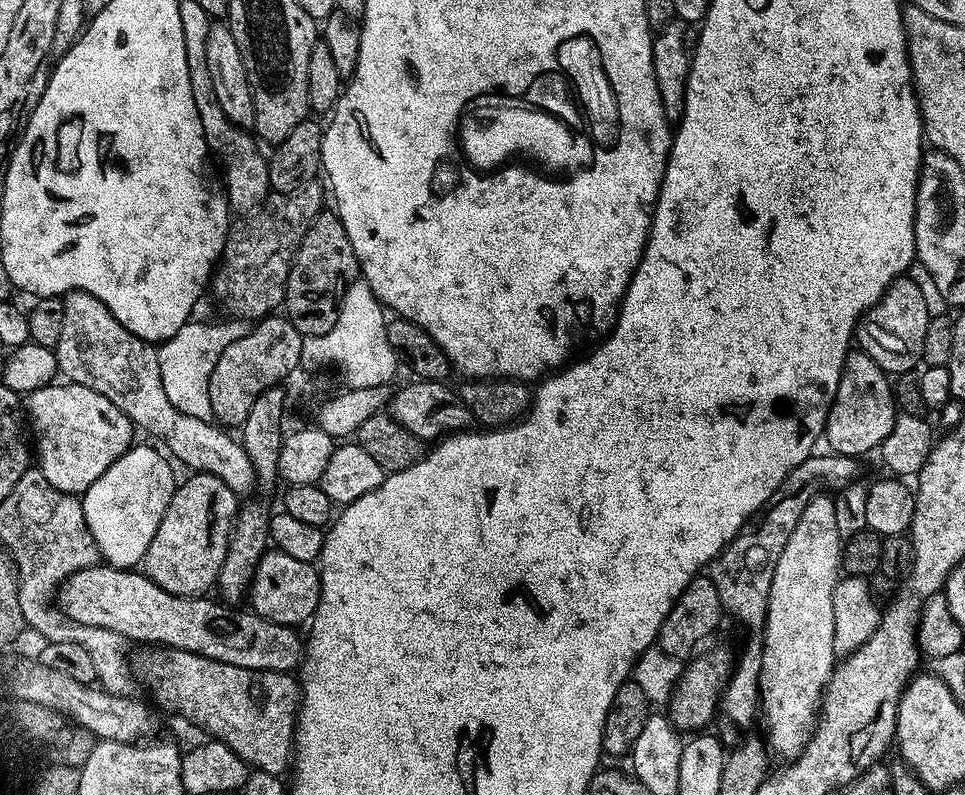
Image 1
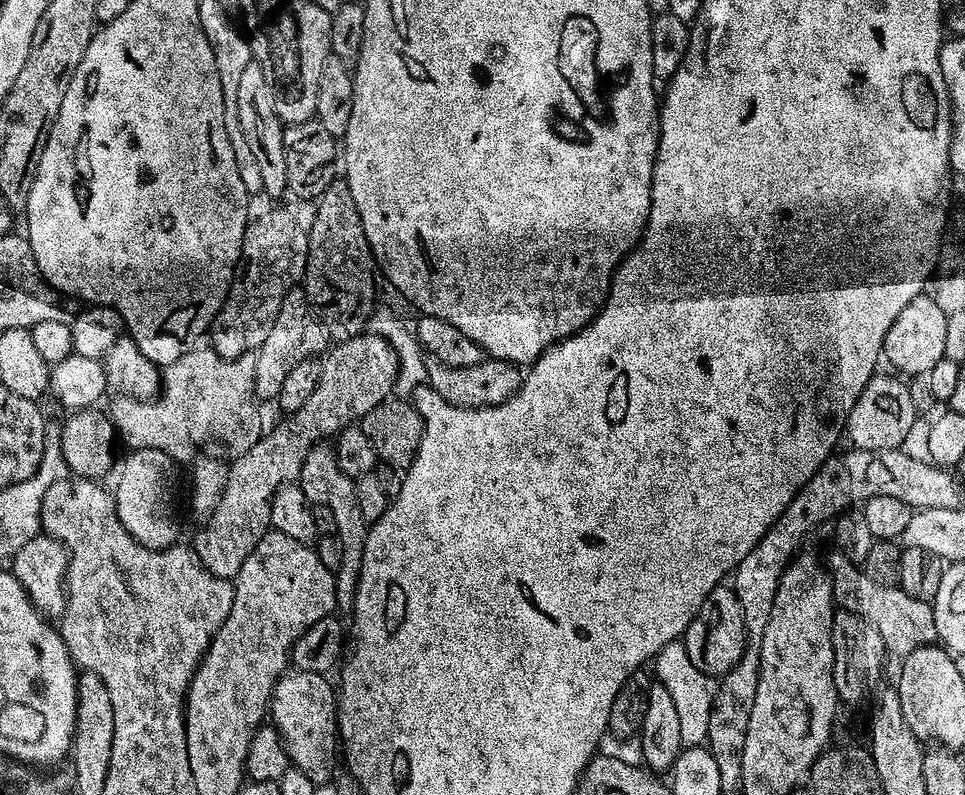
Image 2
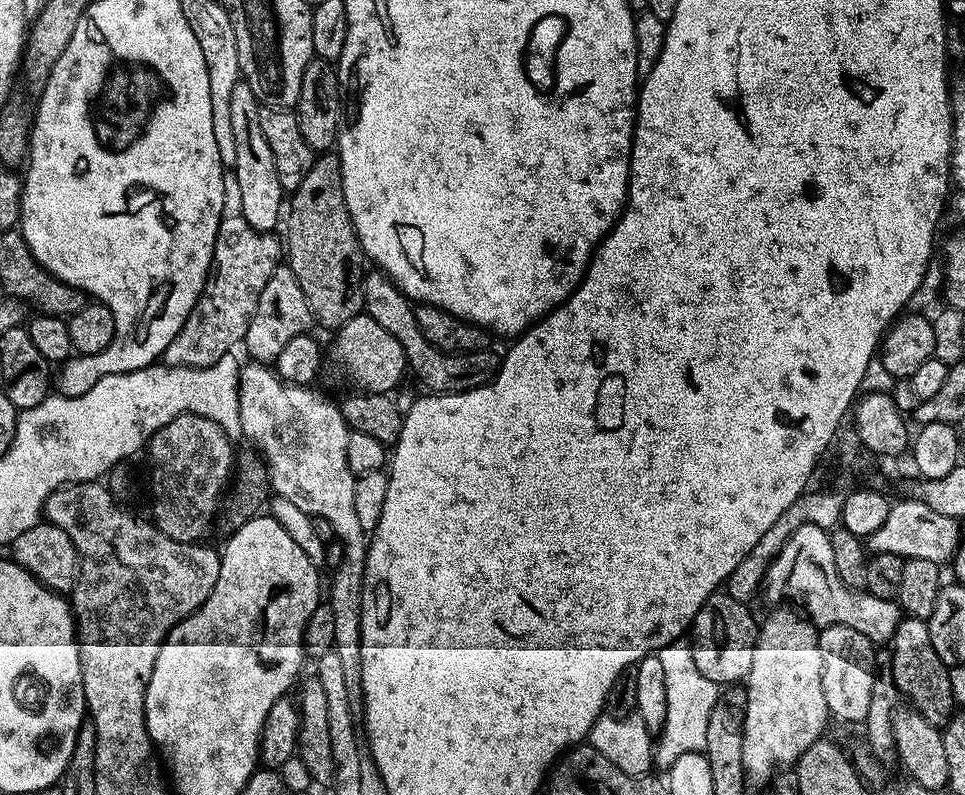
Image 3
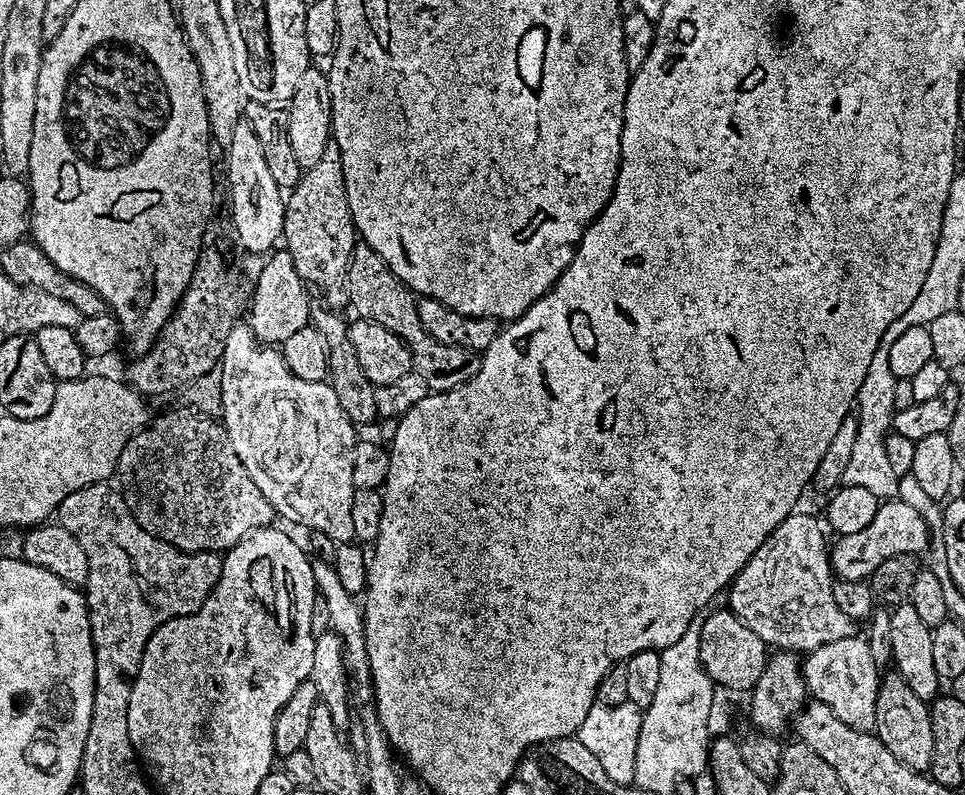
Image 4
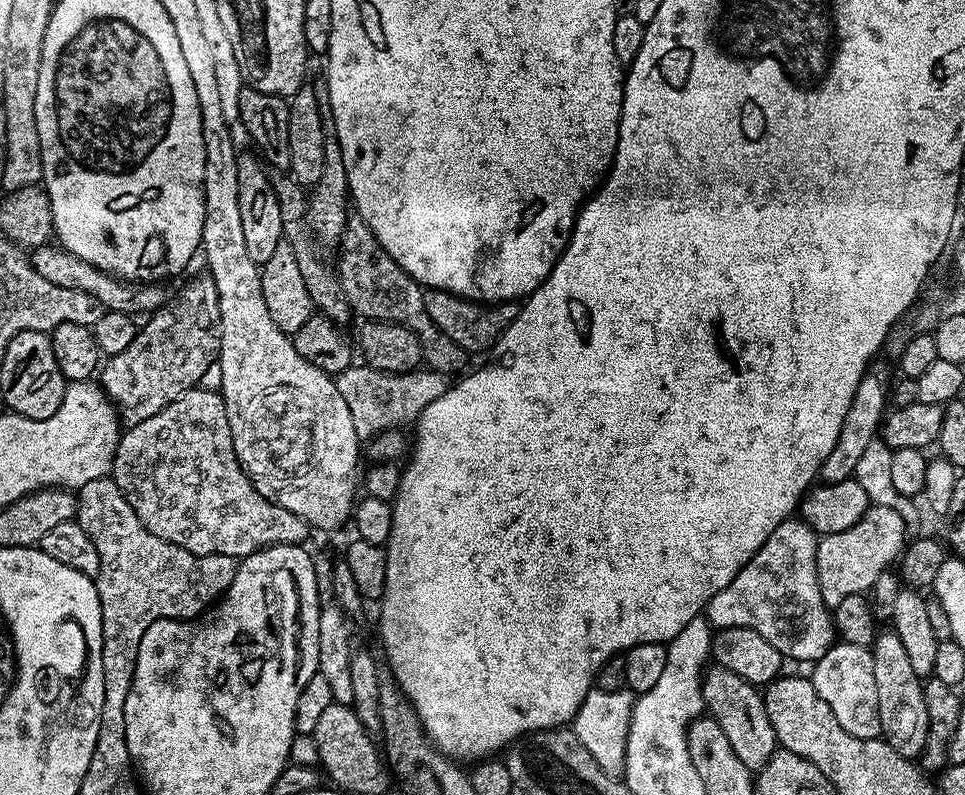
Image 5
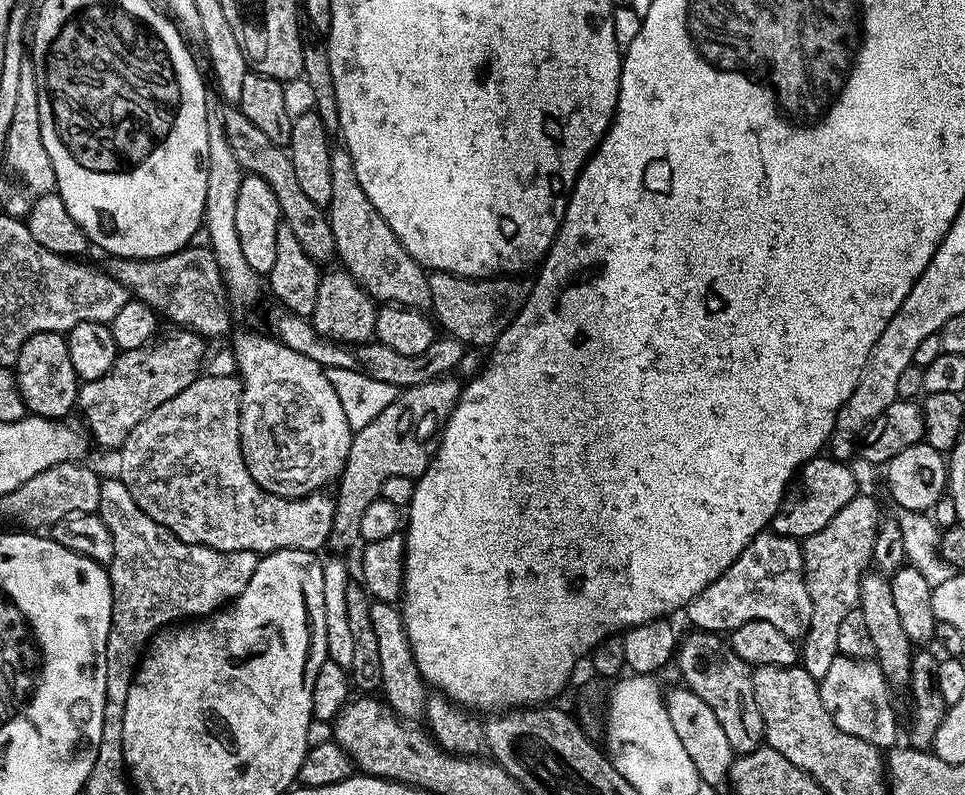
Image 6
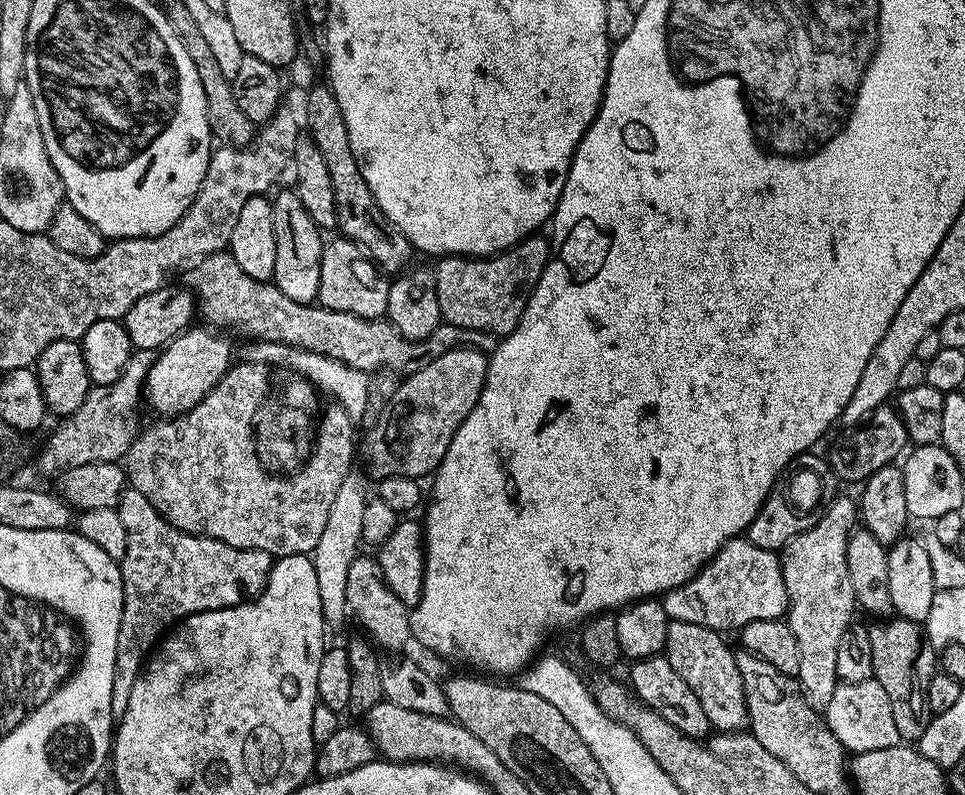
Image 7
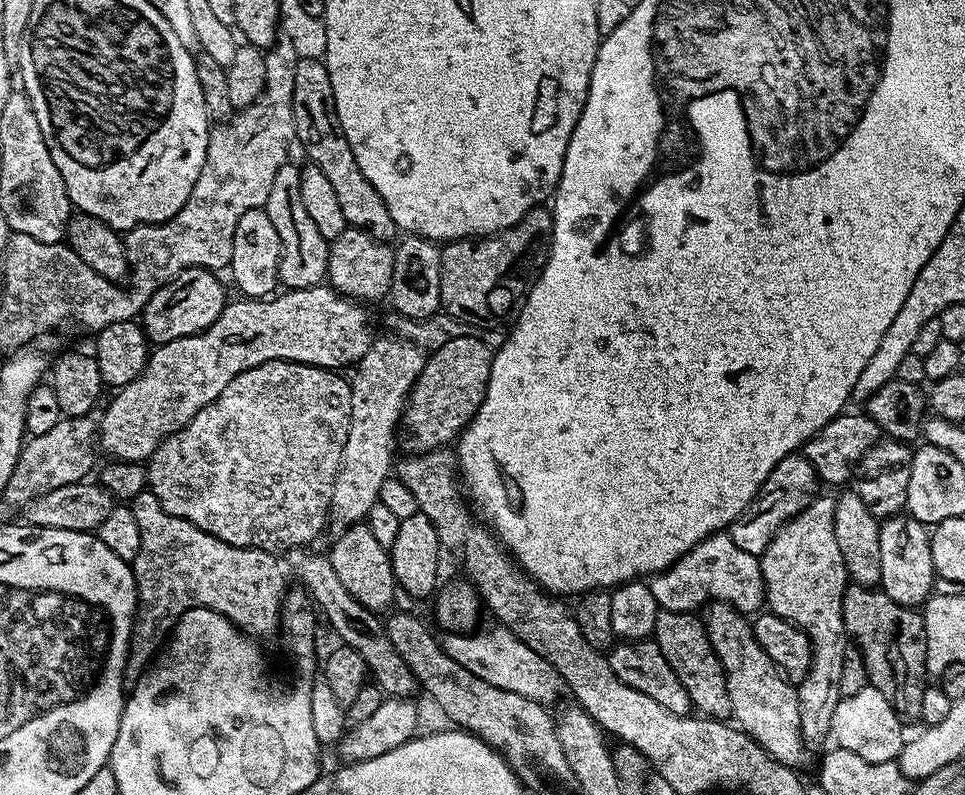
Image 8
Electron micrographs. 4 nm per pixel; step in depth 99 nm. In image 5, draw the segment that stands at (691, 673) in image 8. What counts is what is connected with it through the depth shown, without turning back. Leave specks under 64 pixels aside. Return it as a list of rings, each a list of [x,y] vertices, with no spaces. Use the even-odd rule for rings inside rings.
[[[717,664],[711,665],[705,671],[701,684],[705,709],[725,731],[734,754],[741,759],[747,769],[753,772],[764,768],[766,762],[772,757],[772,753],[777,751],[778,745],[759,689],[745,679],[739,678],[738,674],[734,674],[732,670],[726,670],[725,667]]]

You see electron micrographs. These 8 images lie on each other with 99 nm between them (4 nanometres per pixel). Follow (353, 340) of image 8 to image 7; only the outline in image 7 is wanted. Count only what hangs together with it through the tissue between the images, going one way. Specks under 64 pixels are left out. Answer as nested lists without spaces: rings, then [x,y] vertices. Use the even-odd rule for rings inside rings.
[[[208,326],[196,327],[189,327],[188,331],[175,336],[153,359],[152,369],[144,380],[143,395],[157,417],[171,418],[198,406],[234,363],[234,344],[232,346],[223,331]]]

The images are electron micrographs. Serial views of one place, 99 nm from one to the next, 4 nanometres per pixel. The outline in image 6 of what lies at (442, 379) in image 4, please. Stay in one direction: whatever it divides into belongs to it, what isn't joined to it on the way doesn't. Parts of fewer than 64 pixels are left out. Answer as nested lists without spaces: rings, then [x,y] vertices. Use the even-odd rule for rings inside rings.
[[[333,147],[330,154],[330,202],[326,209],[330,230],[336,243],[335,255],[345,271],[361,284],[373,300],[381,305],[398,304],[405,308],[428,310],[432,307],[429,273],[398,242],[394,230],[386,226],[386,218],[374,210],[374,202],[366,198],[362,182],[354,170],[354,158],[348,149]]]

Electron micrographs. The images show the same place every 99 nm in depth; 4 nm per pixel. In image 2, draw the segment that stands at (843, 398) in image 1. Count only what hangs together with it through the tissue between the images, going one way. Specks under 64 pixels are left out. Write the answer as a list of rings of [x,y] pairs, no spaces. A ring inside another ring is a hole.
[[[874,374],[868,379],[848,415],[846,440],[849,440],[852,448],[862,450],[900,448],[907,431],[918,418],[918,408],[911,401],[909,385],[895,375],[892,375],[893,377],[880,375]]]

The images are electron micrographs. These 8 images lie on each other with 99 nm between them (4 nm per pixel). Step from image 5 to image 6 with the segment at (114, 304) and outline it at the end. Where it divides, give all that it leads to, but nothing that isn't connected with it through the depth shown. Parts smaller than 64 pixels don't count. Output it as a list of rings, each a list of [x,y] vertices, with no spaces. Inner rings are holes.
[[[189,246],[153,260],[112,258],[107,261],[106,271],[135,299],[146,302],[146,306],[155,309],[161,317],[169,316],[173,325],[192,328],[205,338],[224,336],[232,328],[233,308],[228,288],[224,285],[224,275],[212,249],[196,247]]]

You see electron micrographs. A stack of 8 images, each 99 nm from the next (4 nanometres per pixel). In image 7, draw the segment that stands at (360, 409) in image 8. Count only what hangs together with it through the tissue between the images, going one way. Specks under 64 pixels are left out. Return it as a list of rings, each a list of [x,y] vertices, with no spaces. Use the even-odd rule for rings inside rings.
[[[350,472],[343,479],[338,488],[337,497],[330,506],[329,517],[326,518],[325,529],[318,540],[318,545],[312,551],[311,558],[314,562],[314,570],[318,581],[318,594],[322,599],[322,612],[325,625],[329,628],[340,627],[345,618],[348,618],[346,602],[347,571],[350,563],[359,555],[362,538],[363,511],[368,501],[366,486],[357,472]]]

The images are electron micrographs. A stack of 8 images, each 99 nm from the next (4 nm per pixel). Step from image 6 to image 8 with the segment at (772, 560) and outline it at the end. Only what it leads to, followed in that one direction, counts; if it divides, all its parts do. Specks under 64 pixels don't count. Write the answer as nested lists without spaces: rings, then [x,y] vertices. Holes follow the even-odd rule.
[[[728,534],[708,536],[698,542],[667,570],[655,573],[650,583],[654,602],[658,602],[660,609],[666,611],[696,614],[709,602],[719,602],[734,606],[738,612],[756,614],[766,600],[760,557],[746,554],[746,550],[738,550]]]

